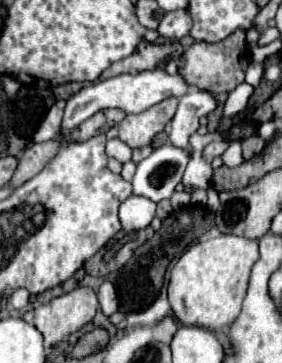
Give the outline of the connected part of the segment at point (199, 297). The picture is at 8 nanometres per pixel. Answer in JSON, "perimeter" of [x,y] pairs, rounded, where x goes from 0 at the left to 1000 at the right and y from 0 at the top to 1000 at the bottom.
{"perimeter":[[[777,647],[670,680],[606,747],[599,835],[649,895],[706,895],[748,912],[812,901],[848,857],[876,802],[883,747],[918,713],[918,675],[897,658],[840,647]]]}

